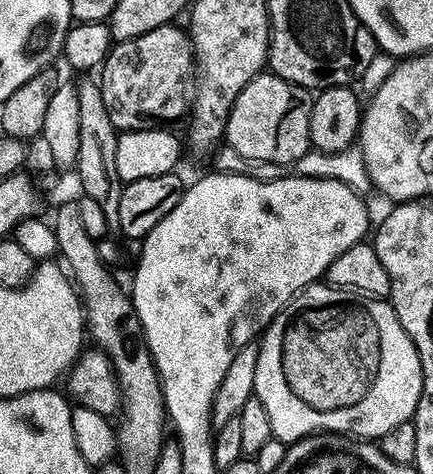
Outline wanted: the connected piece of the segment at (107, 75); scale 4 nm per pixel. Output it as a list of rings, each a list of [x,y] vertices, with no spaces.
[[[178,24],[152,28],[144,36],[114,42],[110,54],[100,67],[100,85],[108,117],[118,132],[128,130],[153,130],[159,124],[170,124],[177,118],[185,119],[192,105],[192,95],[196,89],[196,63],[194,45],[190,43],[189,33]]]

